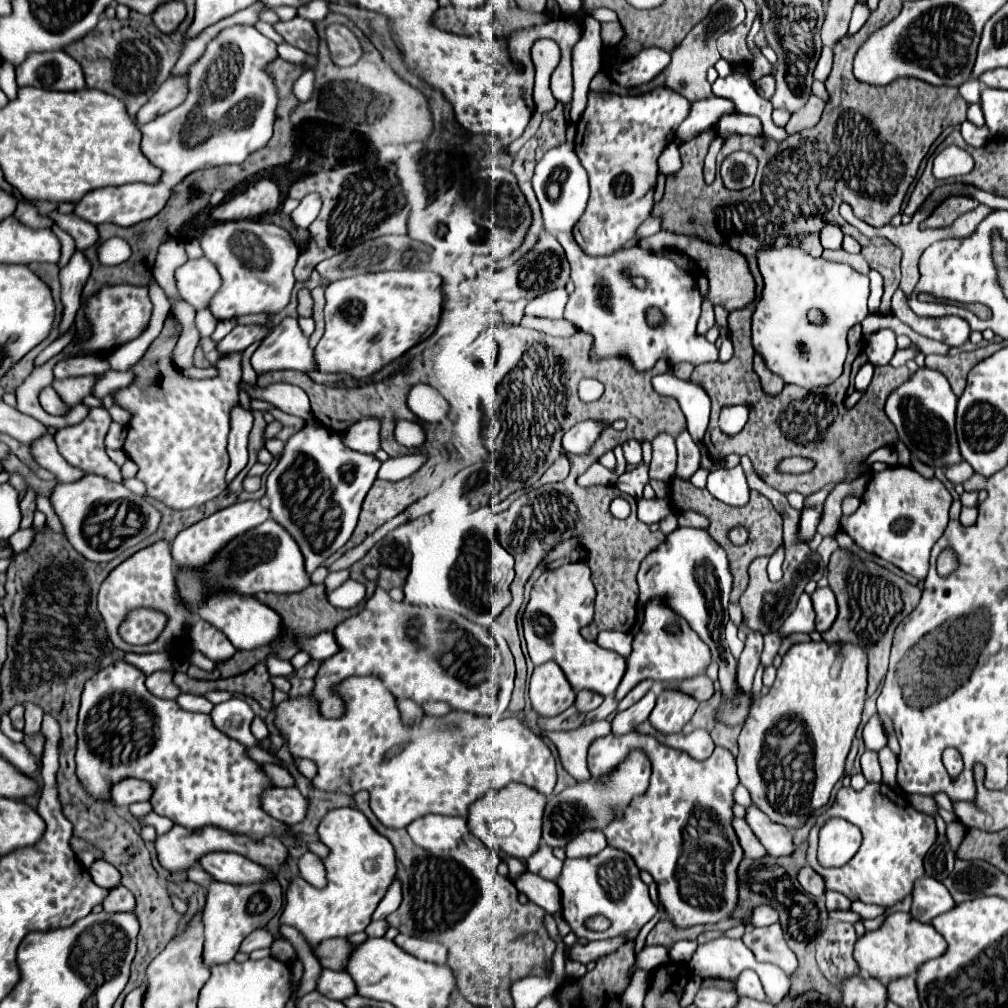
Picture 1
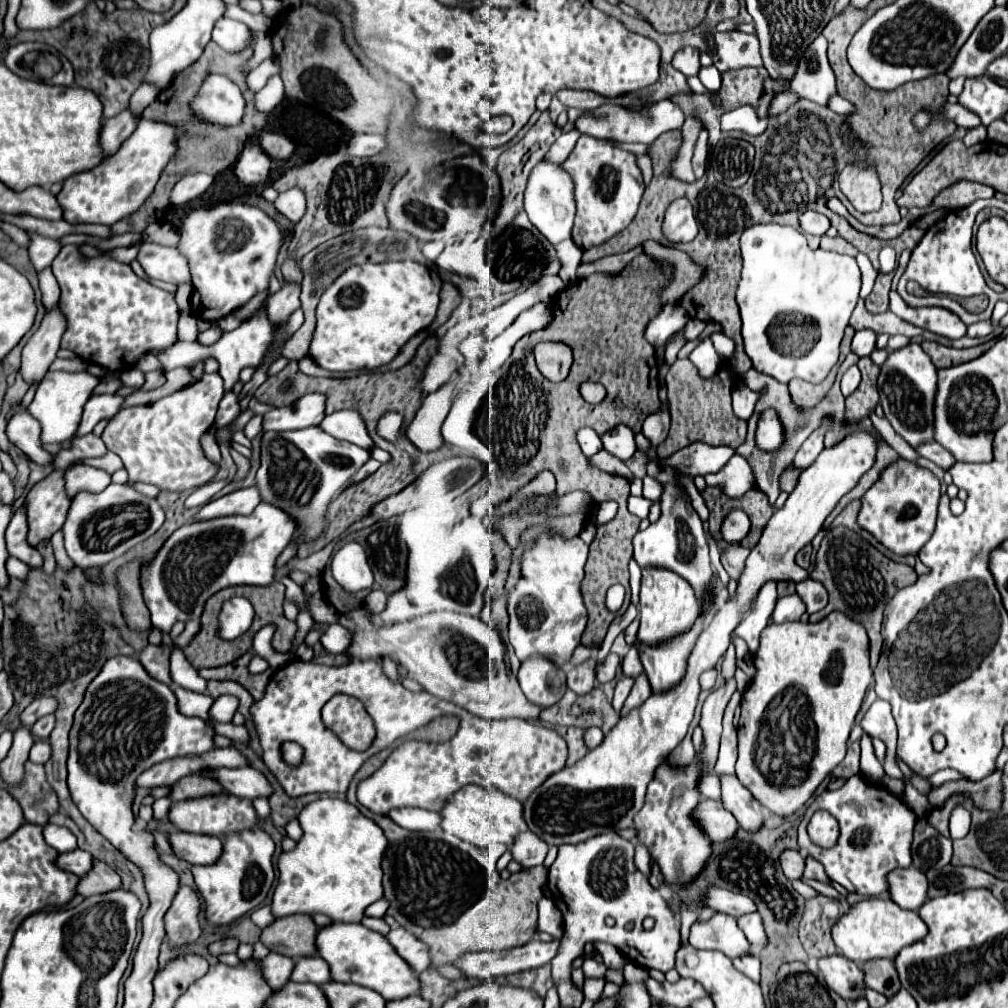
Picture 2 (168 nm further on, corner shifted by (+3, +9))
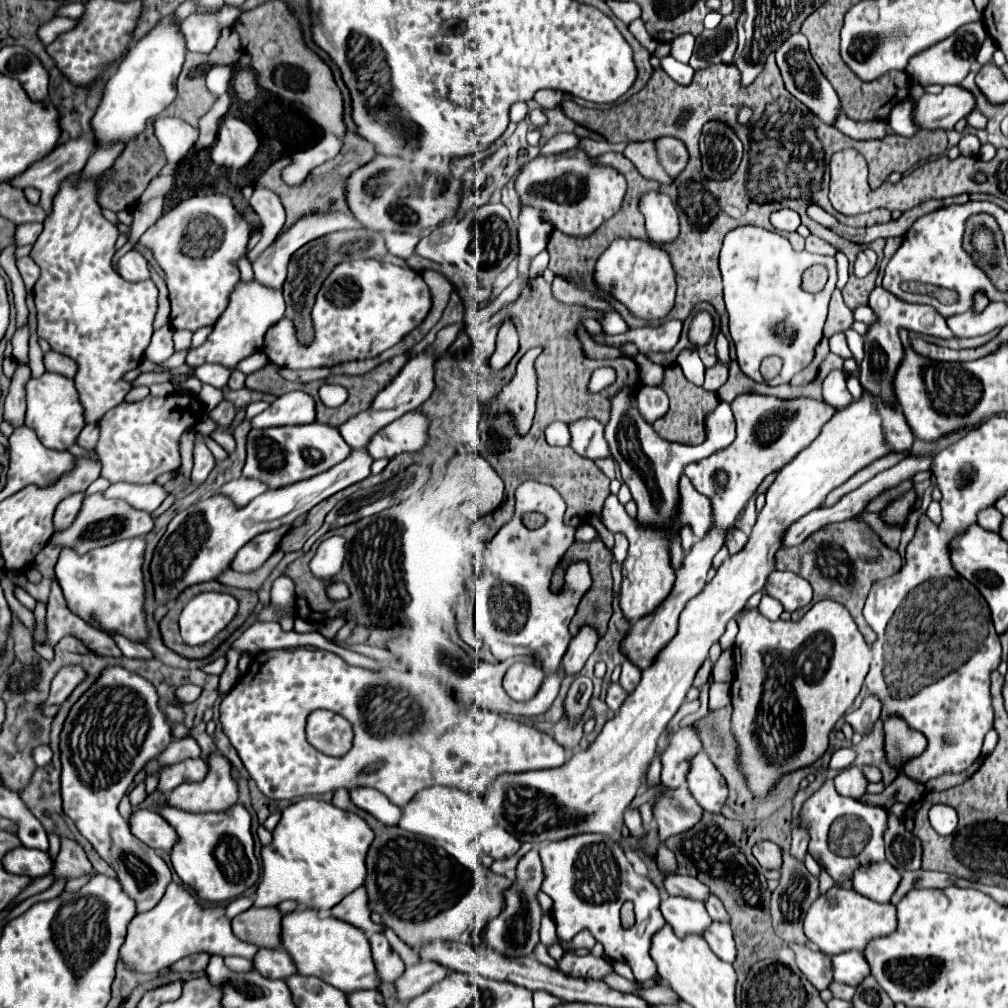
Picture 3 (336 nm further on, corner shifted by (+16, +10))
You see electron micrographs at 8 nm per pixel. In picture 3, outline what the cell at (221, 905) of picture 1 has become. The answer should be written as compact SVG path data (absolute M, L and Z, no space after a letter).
M164 803L158 807L158 813L174 827L178 835L178 841L172 849L172 867L200 899L230 901L258 881L260 869L250 833L250 813L244 805L234 803L220 813L188 813Z

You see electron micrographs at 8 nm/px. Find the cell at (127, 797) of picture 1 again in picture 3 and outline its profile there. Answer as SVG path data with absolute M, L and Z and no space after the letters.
M188 735L188 737L182 737L182 739L170 743L158 759L162 765L166 765L166 763L180 763L190 757L200 757L200 747L194 741L194 737Z

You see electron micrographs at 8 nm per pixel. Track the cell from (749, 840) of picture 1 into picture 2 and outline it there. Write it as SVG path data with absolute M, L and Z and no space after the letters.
M703 800L697 806L695 816L697 816L697 820L701 820L701 828L705 828L705 832L709 832L709 838L713 842L731 840L741 830L737 820L733 818L733 814L729 810L725 810L721 802L715 802L715 800Z

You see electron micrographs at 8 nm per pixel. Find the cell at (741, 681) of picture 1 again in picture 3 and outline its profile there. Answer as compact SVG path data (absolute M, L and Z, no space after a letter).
M684 727L670 737L670 745L660 755L662 761L662 785L676 789L686 783L684 775L688 773L688 759L702 749L700 739L692 727Z

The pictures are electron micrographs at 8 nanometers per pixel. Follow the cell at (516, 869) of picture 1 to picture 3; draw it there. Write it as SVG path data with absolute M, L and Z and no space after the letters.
M541 942L536 945L533 953L538 961L540 961L542 964L545 964L554 969L558 969L557 962L551 958L551 956L548 954L547 947Z

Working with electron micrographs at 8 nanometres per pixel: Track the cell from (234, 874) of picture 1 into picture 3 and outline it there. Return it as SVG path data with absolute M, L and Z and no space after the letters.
M136 809L130 815L130 831L134 837L144 841L152 849L172 851L176 843L176 831L168 827L168 823L150 809Z

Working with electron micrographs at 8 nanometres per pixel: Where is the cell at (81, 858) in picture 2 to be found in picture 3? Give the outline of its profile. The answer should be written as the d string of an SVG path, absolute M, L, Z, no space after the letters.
M16 847L8 851L2 859L2 865L12 875L26 875L26 877L42 877L50 873L52 861L48 853L28 849L28 847Z

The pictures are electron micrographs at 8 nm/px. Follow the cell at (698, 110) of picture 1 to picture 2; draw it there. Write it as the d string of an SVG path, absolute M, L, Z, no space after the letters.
M667 98L667 100L661 100L661 102L653 104L645 112L631 112L631 110L625 110L617 104L603 104L599 108L583 112L575 120L575 128L579 132L591 132L591 136L595 136L595 138L613 138L617 142L645 142L645 144L651 144L661 134L681 128L683 122L685 122L683 110L673 100Z

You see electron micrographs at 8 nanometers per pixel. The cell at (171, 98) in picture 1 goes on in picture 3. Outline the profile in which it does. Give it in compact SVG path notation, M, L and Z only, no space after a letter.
M72 139L72 143L66 143L64 147L56 147L40 161L32 163L28 171L20 173L18 177L12 177L8 185L26 189L34 187L42 193L40 205L46 211L52 211L52 199L60 191L60 183L68 179L70 175L76 175L84 169L88 157L96 149L96 143L92 139Z

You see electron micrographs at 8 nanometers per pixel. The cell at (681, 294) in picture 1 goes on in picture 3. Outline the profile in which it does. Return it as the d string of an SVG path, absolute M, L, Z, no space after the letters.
M684 349L680 353L678 365L682 367L682 371L684 371L684 375L688 377L690 383L694 383L694 385L704 383L704 365L700 363L700 357L696 355L696 349Z

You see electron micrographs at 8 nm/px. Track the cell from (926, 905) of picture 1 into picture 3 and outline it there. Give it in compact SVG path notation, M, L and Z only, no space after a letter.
M880 861L880 863L868 863L858 867L852 873L850 881L854 891L858 891L860 895L876 903L888 903L898 887L900 873L888 861Z

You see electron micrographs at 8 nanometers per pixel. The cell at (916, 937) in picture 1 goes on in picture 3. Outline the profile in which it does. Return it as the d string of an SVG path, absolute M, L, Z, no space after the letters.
M832 887L820 895L804 917L804 935L810 943L826 955L838 955L840 951L862 951L874 937L890 935L896 929L896 907L892 903L876 903L862 897L854 889Z

